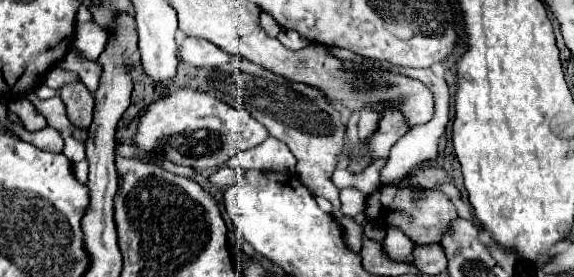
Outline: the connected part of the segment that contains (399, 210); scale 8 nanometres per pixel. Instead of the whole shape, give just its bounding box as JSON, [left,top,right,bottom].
[365,168,457,244]

